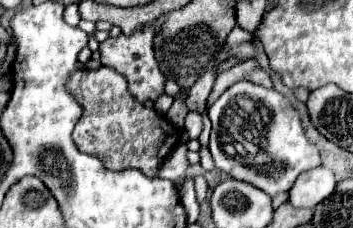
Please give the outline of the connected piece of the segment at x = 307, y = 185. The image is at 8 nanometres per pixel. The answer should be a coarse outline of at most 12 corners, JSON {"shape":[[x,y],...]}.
{"shape":[[327,167],[301,173],[289,203],[315,209],[335,191]]}

